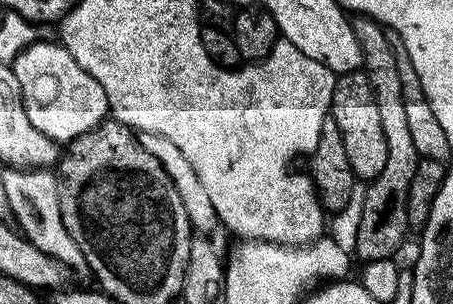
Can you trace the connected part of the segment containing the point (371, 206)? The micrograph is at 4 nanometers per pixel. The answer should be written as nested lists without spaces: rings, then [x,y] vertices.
[[[365,16],[355,17],[352,25],[362,53],[361,69],[370,81],[376,108],[380,108],[384,144],[388,144],[388,160],[384,160],[384,168],[380,171],[380,176],[369,179],[364,189],[364,208],[360,211],[360,228],[356,228],[353,253],[356,258],[358,254],[359,263],[365,264],[394,258],[406,238],[406,233],[411,233],[412,228],[408,224],[408,187],[412,185],[412,175],[416,172],[419,157],[404,112],[404,88],[400,88],[396,52],[392,52],[392,48],[388,45],[386,30],[380,23]]]

